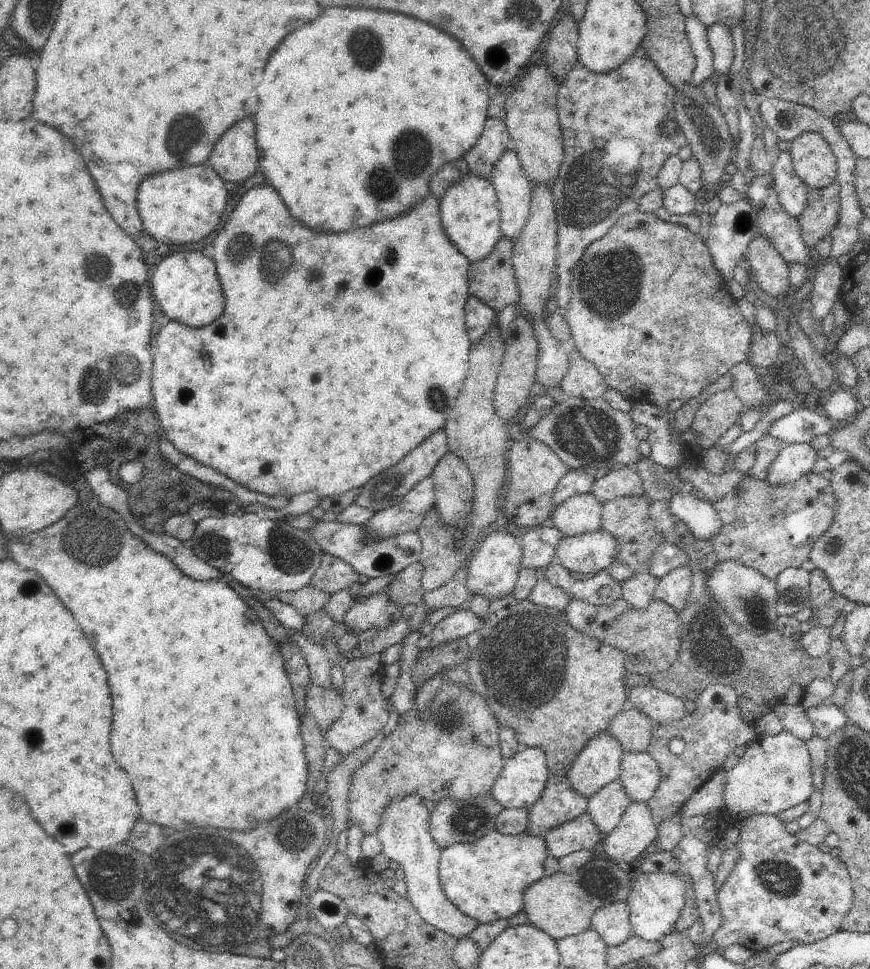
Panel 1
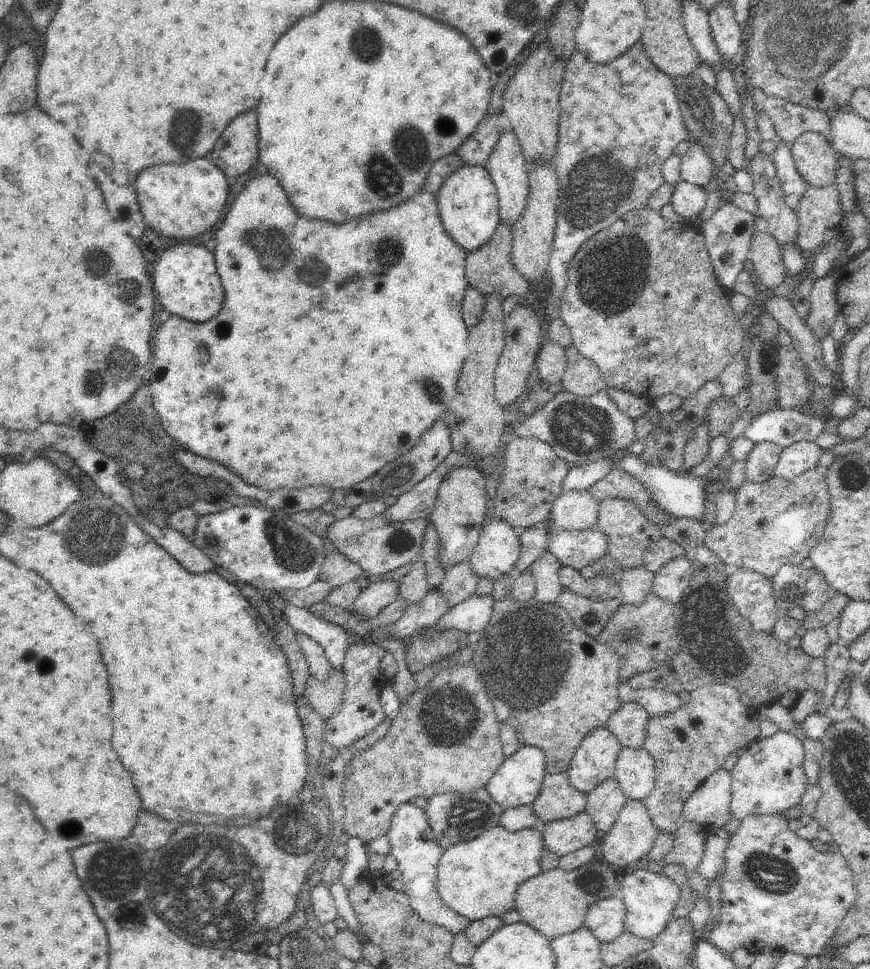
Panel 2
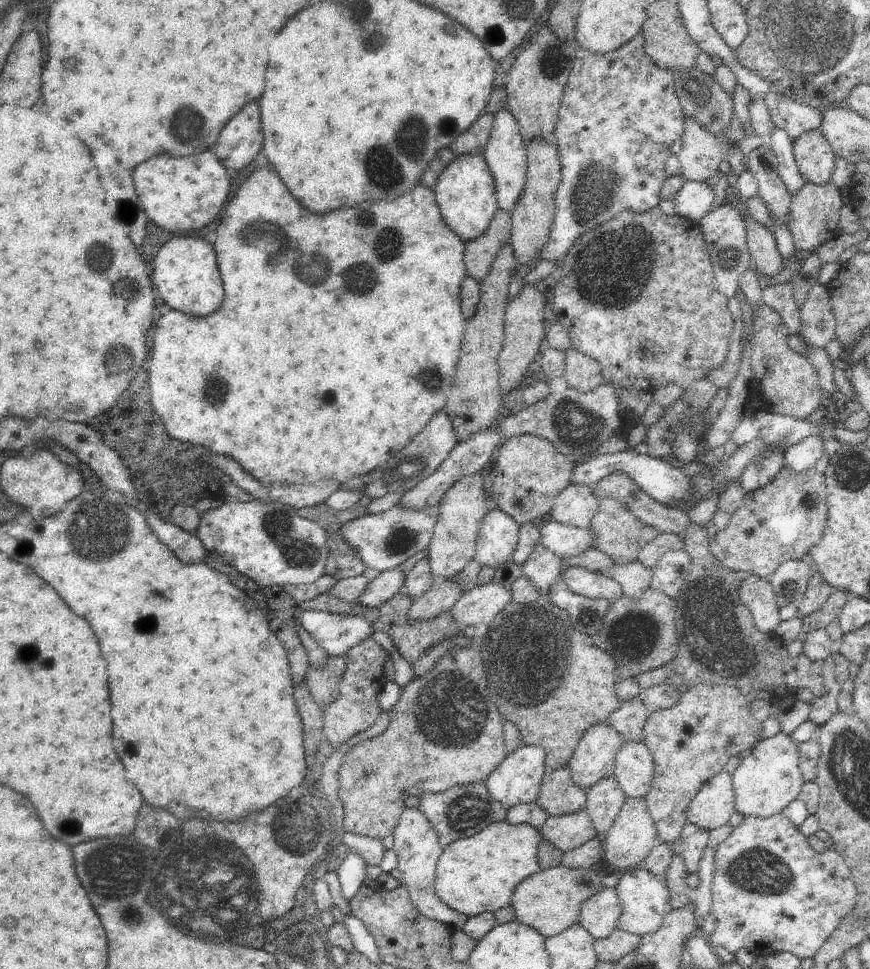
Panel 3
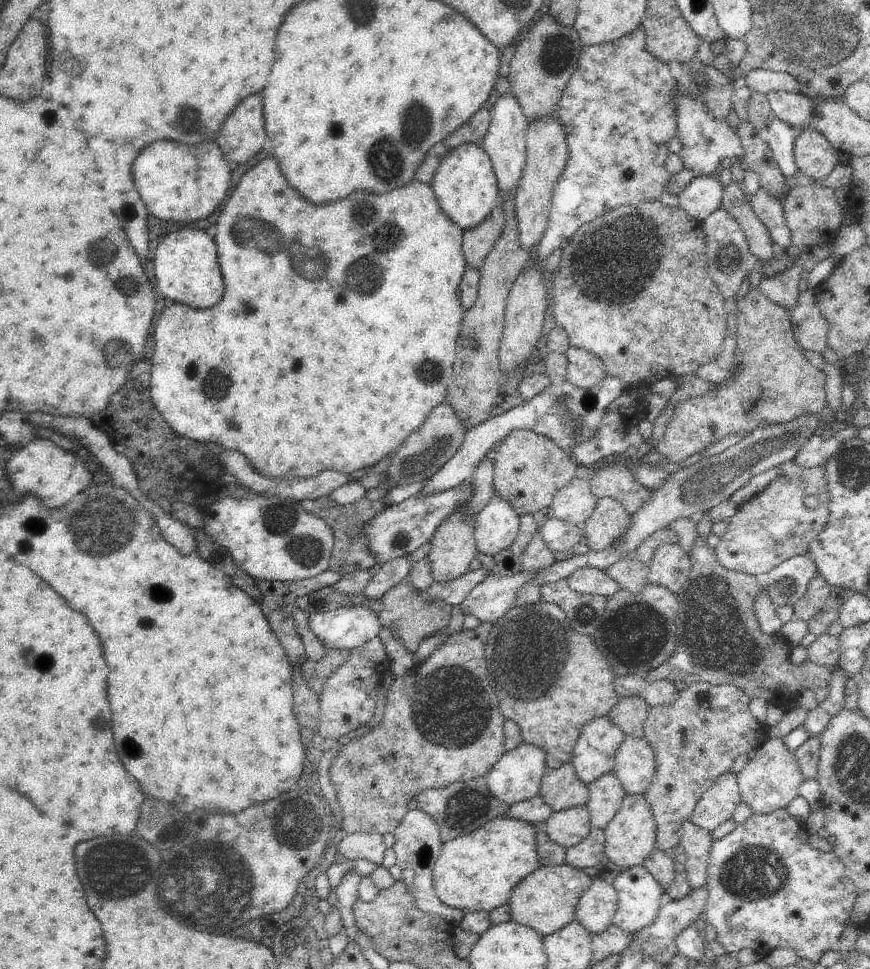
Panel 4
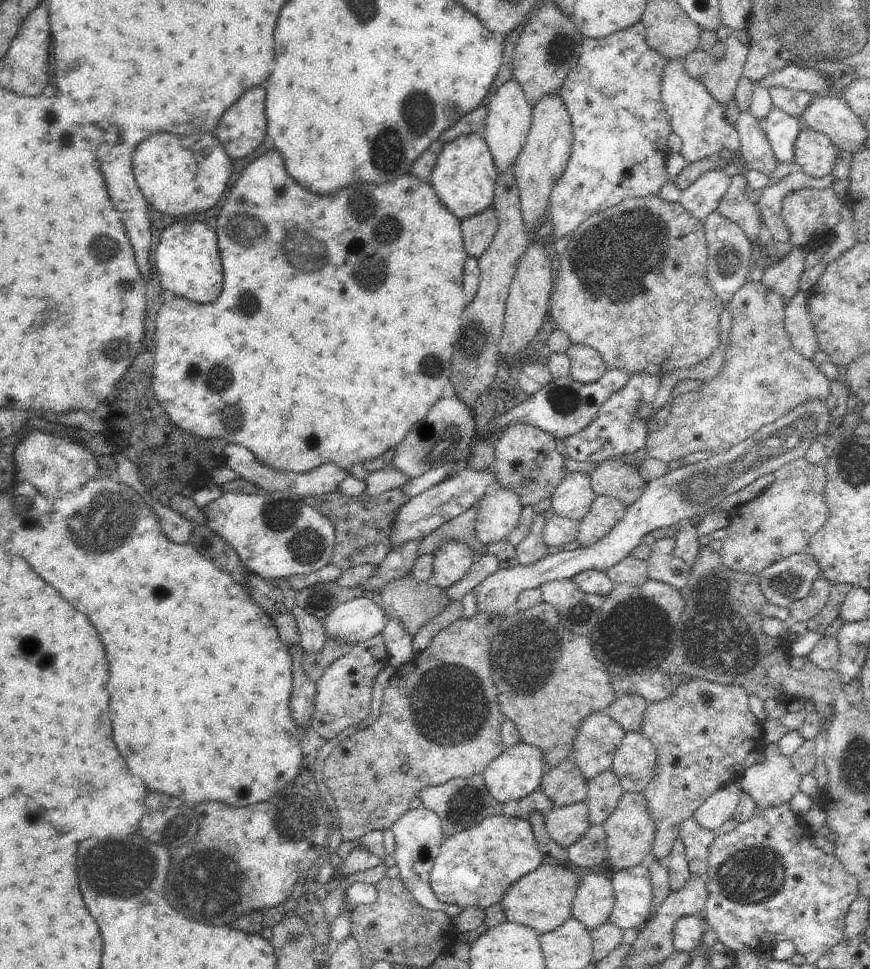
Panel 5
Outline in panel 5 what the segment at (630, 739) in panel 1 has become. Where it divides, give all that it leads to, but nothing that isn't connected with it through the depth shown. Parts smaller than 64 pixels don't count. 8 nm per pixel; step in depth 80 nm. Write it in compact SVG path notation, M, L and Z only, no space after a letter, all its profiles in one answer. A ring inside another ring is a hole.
M624 695L607 706L603 712L618 722L626 733L628 731L640 733L649 703L640 695Z

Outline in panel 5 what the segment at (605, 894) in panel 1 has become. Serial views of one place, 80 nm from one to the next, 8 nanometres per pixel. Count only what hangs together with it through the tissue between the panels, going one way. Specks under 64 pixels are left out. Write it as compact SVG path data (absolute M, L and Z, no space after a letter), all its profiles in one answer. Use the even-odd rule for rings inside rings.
M570 864L540 865L507 890L500 902L504 905L507 920L533 928L540 936L558 928L571 917L573 900L581 885L580 876L582 876L582 870Z

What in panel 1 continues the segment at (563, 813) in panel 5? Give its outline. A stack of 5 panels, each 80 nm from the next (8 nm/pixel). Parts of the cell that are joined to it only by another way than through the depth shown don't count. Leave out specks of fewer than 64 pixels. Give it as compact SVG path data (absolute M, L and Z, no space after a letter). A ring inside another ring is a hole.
M586 812L562 826L553 828L545 836L545 841L549 854L560 860L574 851L600 853L604 838L606 834L596 826Z

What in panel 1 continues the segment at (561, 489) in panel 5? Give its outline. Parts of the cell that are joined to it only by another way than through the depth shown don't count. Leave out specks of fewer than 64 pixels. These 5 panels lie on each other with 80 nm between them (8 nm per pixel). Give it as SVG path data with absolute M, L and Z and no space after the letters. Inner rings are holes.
M588 492L564 501L554 510L548 524L566 537L593 533L601 528L602 513L603 504Z

